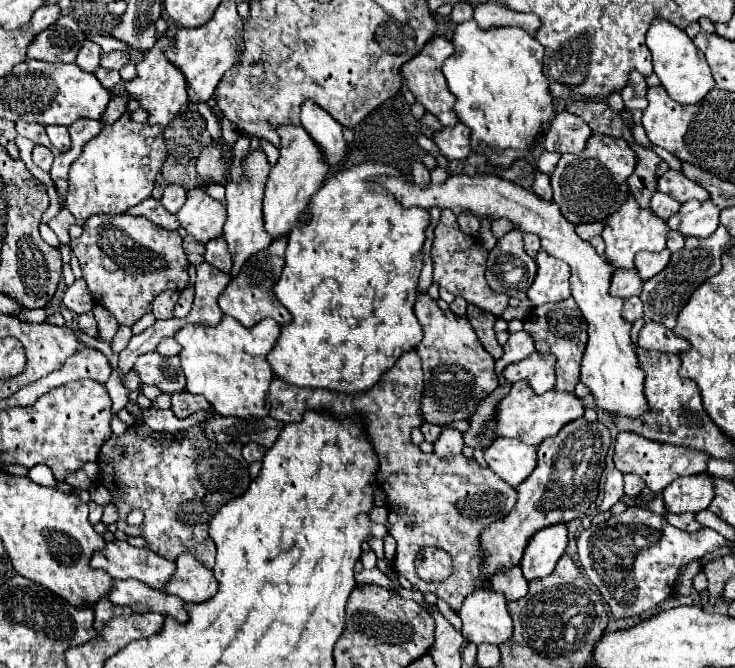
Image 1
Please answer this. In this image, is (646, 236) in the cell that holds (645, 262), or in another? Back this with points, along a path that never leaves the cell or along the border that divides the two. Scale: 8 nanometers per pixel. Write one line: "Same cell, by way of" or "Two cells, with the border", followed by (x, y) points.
Two cells, with the border (635, 270), (635, 256), (638, 253), (641, 253), (642, 251), (660, 253), (660, 251), (663, 251), (666, 248)

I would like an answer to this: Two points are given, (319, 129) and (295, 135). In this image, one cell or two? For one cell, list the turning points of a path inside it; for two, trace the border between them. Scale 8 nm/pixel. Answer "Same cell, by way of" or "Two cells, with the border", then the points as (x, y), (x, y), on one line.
Two cells, with the border (301, 125), (304, 129), (308, 130), (309, 136), (320, 146), (321, 152), (324, 153), (325, 164), (329, 164), (331, 168)

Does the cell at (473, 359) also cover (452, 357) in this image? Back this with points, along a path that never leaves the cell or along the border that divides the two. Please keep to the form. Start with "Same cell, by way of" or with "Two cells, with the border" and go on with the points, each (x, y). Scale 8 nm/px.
Same cell, by way of (463, 355)

